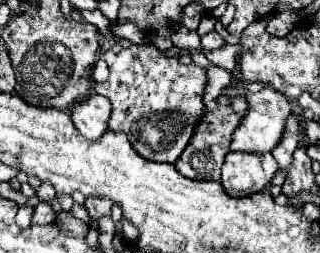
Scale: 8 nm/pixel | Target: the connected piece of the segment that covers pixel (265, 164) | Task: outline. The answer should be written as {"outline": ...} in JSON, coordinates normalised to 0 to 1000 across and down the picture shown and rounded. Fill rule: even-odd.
{"outline":[[[713,601],[694,656],[694,735],[725,783],[788,775],[838,743],[869,680],[869,640],[850,609],[744,609]]]}

